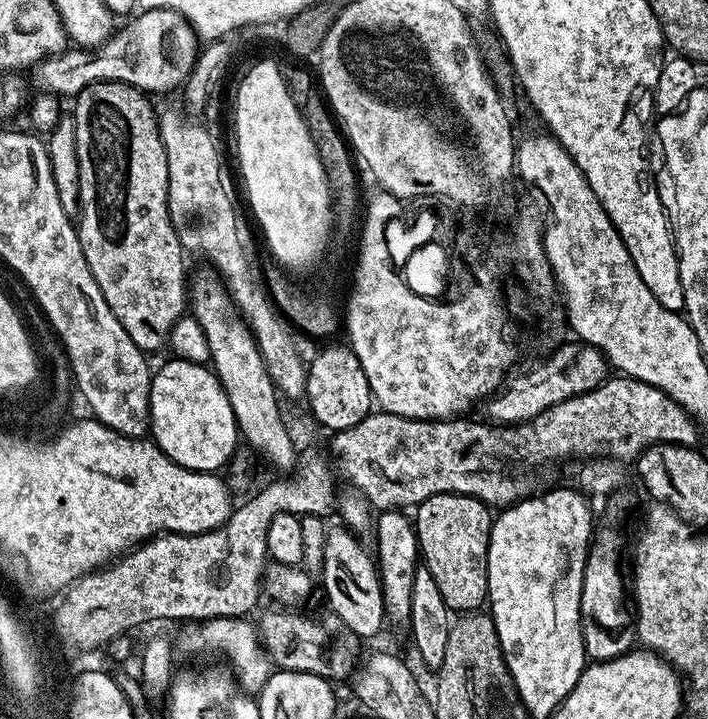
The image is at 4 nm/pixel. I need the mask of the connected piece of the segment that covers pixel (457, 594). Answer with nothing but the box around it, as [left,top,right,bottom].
[415,492,493,614]

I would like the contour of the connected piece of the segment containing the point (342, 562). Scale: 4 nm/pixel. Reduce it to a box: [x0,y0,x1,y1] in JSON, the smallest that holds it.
[322,527,386,638]

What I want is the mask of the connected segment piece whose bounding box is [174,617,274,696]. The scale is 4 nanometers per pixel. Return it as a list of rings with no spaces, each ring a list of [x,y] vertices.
[[[232,617],[230,619],[201,621],[183,628],[186,629],[174,640],[175,649],[179,653],[180,651],[184,654],[194,654],[196,652],[212,654],[218,652],[226,656],[231,664],[229,667],[233,670],[240,687],[251,696],[259,695],[259,692],[272,675],[274,668],[262,643],[260,643],[259,631],[253,621],[245,617]]]

